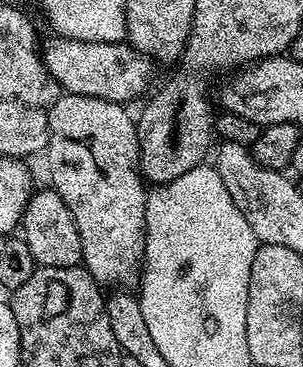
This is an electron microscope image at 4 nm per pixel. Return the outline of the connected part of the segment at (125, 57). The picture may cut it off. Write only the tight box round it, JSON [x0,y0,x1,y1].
[42,37,153,105]

